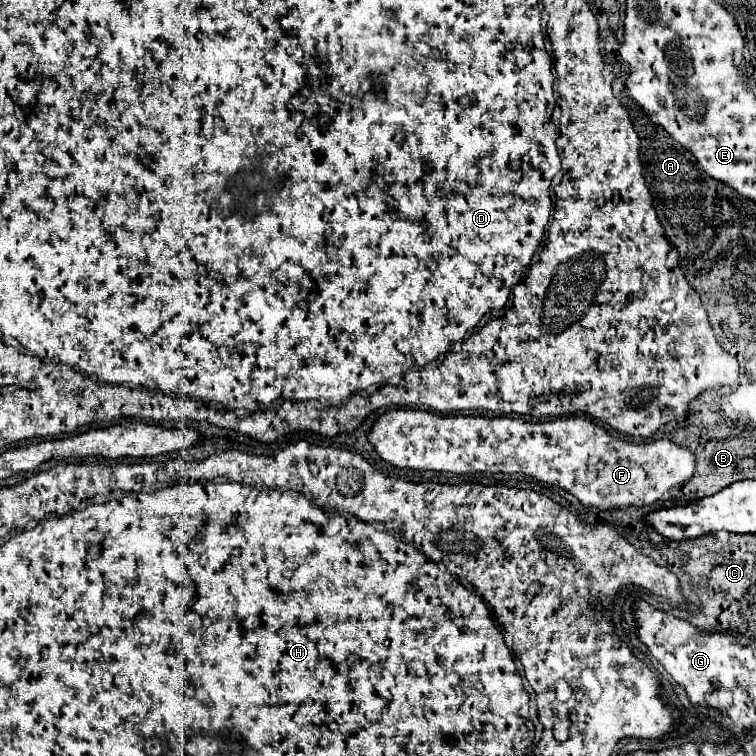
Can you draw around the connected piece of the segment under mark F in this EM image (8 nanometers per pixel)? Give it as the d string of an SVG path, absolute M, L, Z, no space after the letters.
M394 408L378 416L368 432L368 442L374 450L392 466L436 470L436 472L506 472L526 474L540 482L560 486L574 494L584 506L596 506L600 510L626 508L626 506L650 506L662 500L672 488L690 480L696 468L694 454L686 446L678 446L672 440L644 440L626 442L608 434L602 426L594 424L586 416L568 416L546 422L524 422L522 418L482 418L482 416L442 416L428 410Z

